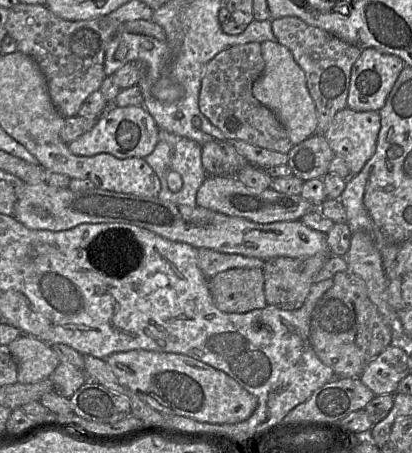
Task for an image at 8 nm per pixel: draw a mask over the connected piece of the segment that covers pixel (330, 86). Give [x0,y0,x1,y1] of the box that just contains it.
[270,17,362,135]

